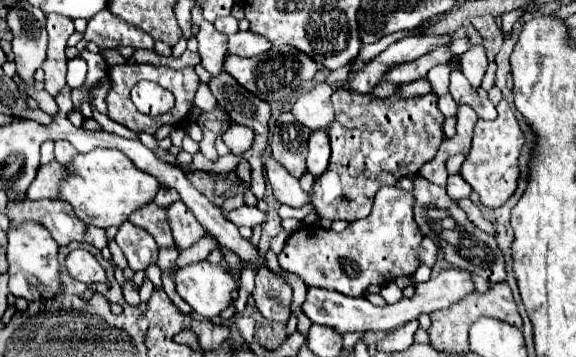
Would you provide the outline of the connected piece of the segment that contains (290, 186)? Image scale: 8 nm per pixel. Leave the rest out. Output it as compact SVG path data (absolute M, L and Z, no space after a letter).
M267 157L263 165L267 169L267 179L273 187L273 195L279 203L289 205L289 207L303 207L311 203L311 195L301 189L299 179L293 177L283 165L275 163L273 157Z

